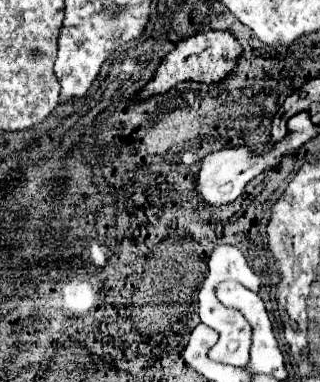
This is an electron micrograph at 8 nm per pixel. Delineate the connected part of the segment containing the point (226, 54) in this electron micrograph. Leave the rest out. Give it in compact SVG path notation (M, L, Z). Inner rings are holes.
M204 31L204 33L198 33L198 35L188 37L184 41L178 41L176 49L164 57L164 61L158 67L158 73L146 85L146 89L140 91L136 101L146 99L148 95L166 93L172 87L176 87L176 83L182 83L182 81L220 83L222 79L230 77L230 73L234 73L238 59L242 57L242 51L244 51L242 45L238 43L238 39L230 31Z

